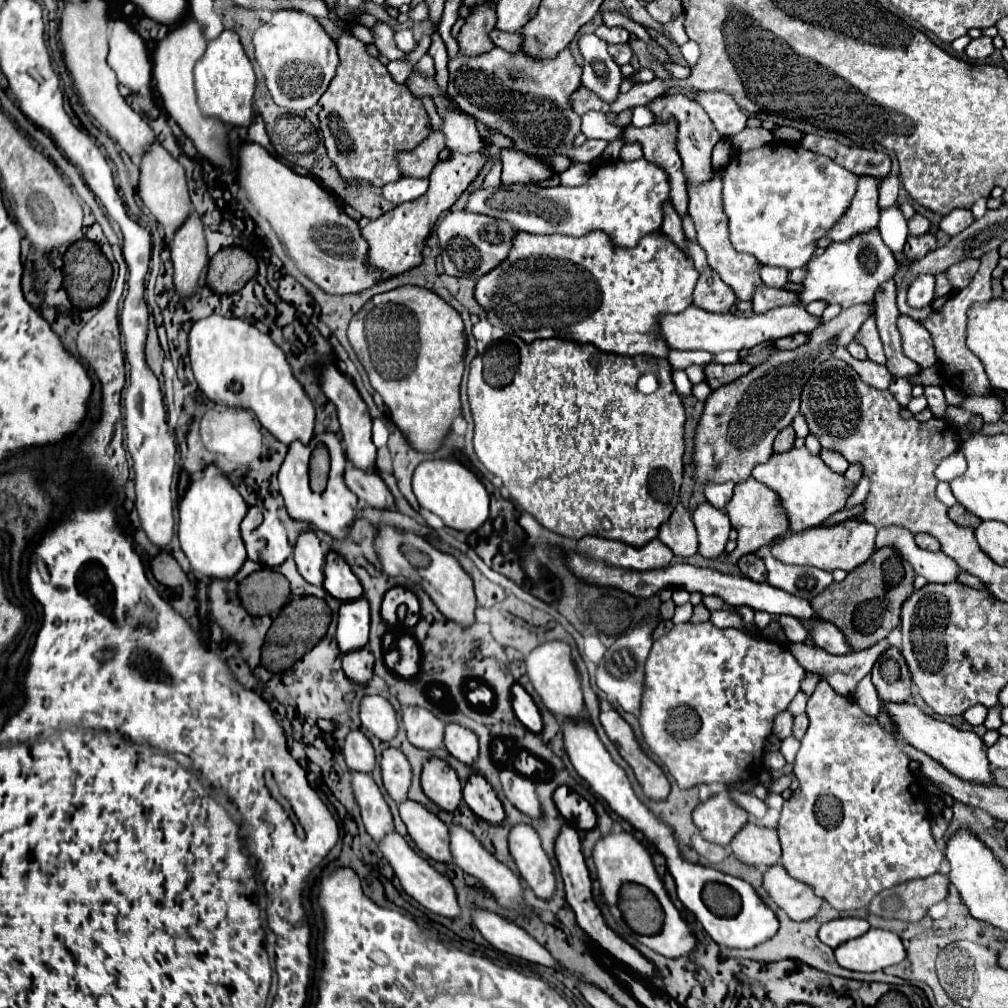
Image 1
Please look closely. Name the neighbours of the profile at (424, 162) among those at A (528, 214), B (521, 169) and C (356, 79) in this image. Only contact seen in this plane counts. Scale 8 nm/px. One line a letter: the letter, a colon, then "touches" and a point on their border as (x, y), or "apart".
A: apart
B: apart
C: touches (409, 151)

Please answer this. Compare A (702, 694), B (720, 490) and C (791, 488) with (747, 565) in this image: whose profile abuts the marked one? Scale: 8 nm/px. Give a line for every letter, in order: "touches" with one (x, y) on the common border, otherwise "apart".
A: apart
B: apart
C: apart

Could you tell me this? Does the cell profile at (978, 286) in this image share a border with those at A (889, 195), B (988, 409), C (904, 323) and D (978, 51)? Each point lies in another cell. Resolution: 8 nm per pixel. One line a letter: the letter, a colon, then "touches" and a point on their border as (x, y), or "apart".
A: apart
B: touches (978, 395)
C: touches (931, 339)
D: apart

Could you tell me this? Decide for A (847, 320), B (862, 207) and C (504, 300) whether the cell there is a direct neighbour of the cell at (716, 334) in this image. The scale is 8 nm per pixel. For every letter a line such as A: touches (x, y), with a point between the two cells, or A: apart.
A: touches (813, 328)
B: apart
C: touches (657, 325)

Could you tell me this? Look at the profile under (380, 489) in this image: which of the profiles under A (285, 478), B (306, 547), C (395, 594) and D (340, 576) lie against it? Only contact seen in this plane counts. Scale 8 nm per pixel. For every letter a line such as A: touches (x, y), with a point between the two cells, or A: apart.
A: touches (346, 483)
B: apart
C: apart
D: apart

